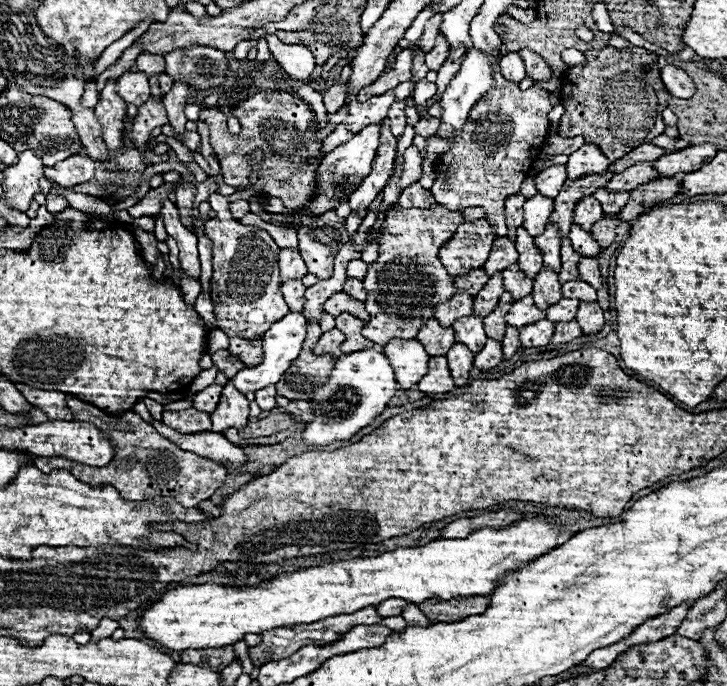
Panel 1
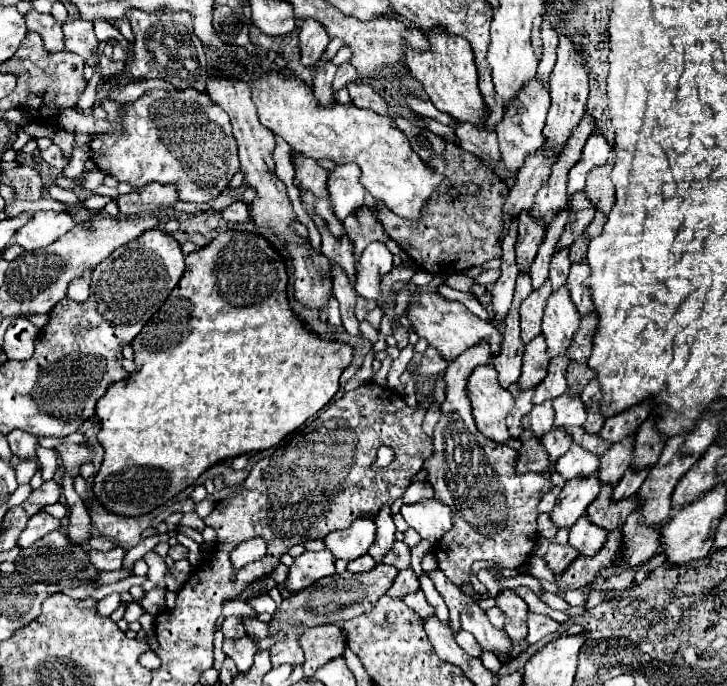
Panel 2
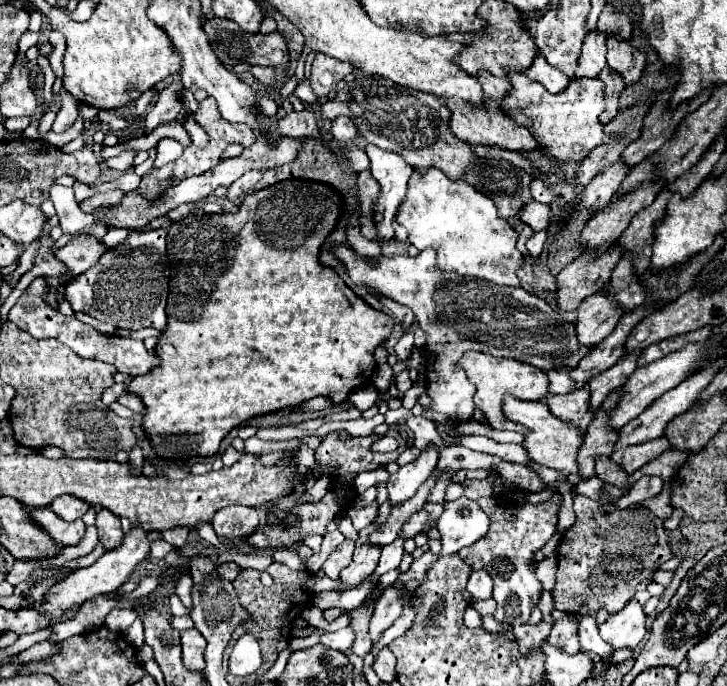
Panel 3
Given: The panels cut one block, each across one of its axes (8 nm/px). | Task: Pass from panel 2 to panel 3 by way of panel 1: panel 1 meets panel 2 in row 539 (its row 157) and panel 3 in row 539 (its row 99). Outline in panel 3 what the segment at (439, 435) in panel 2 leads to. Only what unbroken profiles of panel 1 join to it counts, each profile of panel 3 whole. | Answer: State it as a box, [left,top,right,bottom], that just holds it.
[458,478,560,626]

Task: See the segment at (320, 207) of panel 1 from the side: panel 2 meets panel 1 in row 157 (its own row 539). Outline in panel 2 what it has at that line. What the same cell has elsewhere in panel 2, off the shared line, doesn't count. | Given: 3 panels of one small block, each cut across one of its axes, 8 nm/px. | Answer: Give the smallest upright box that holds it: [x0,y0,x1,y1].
[324,516,376,562]

